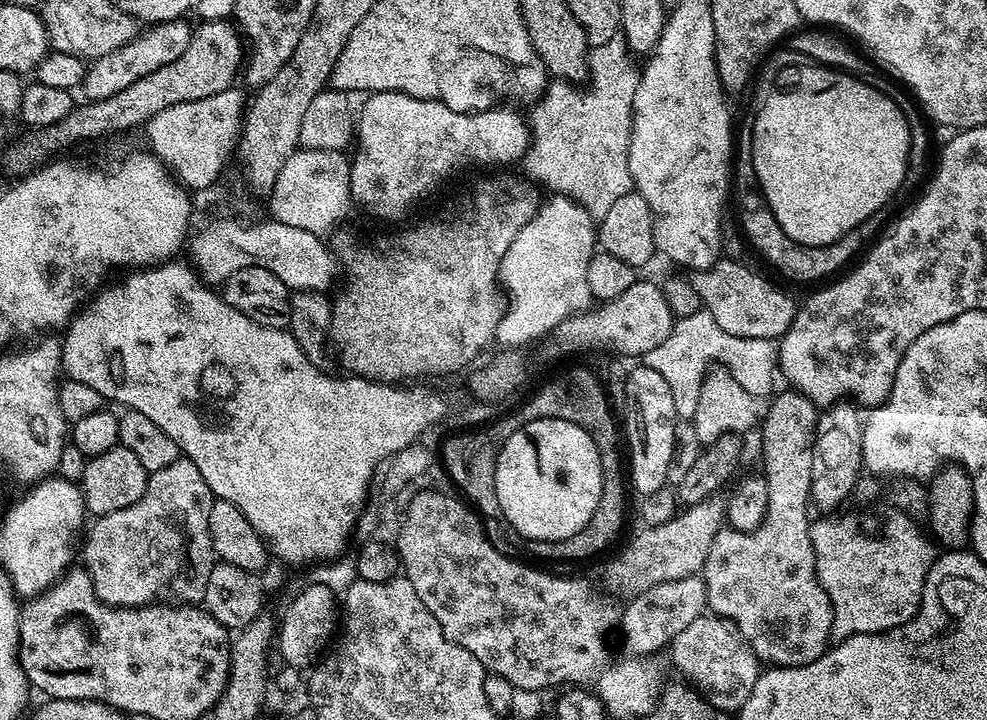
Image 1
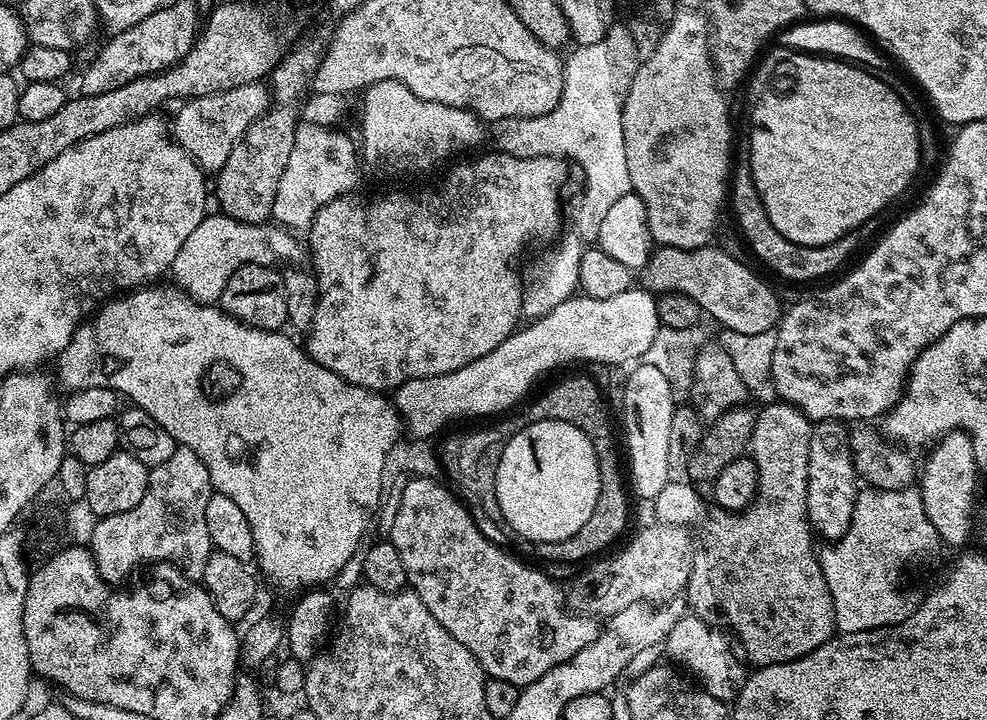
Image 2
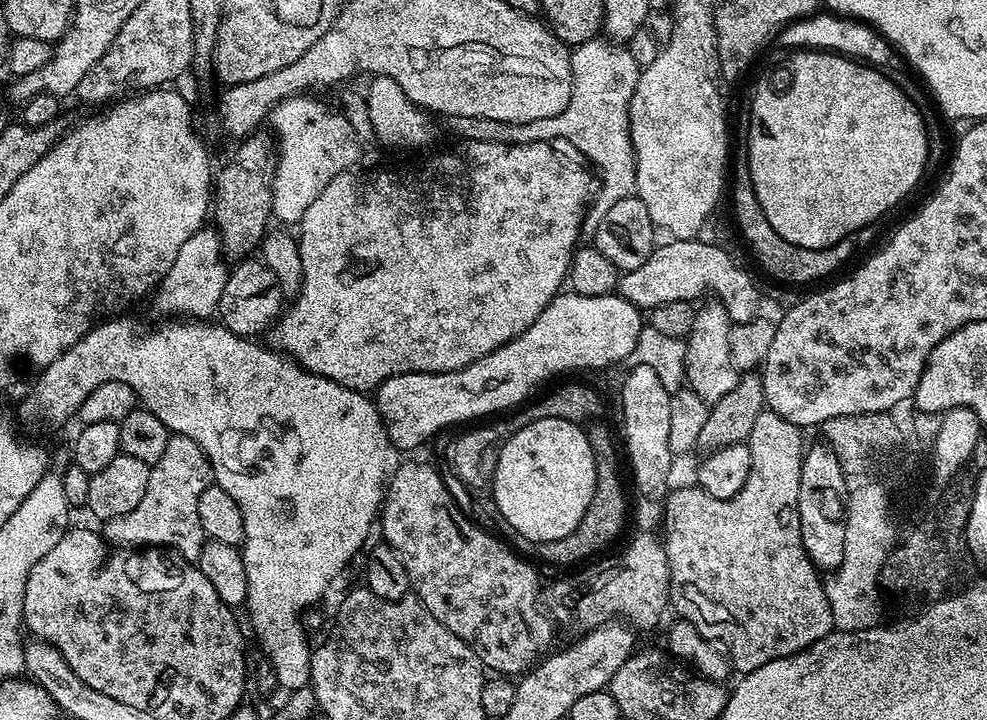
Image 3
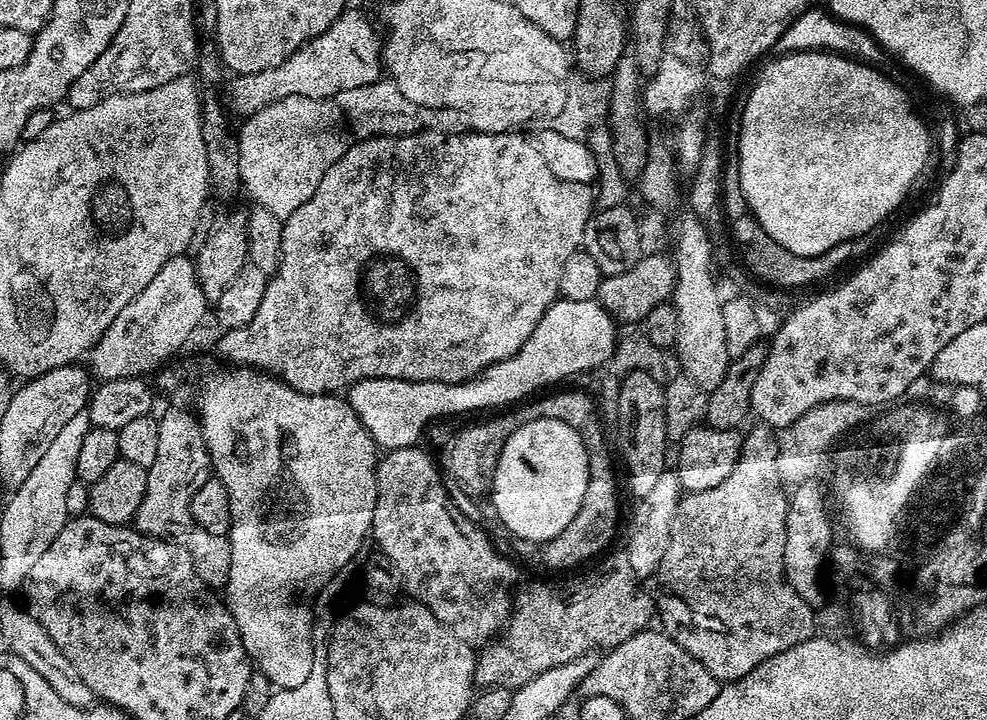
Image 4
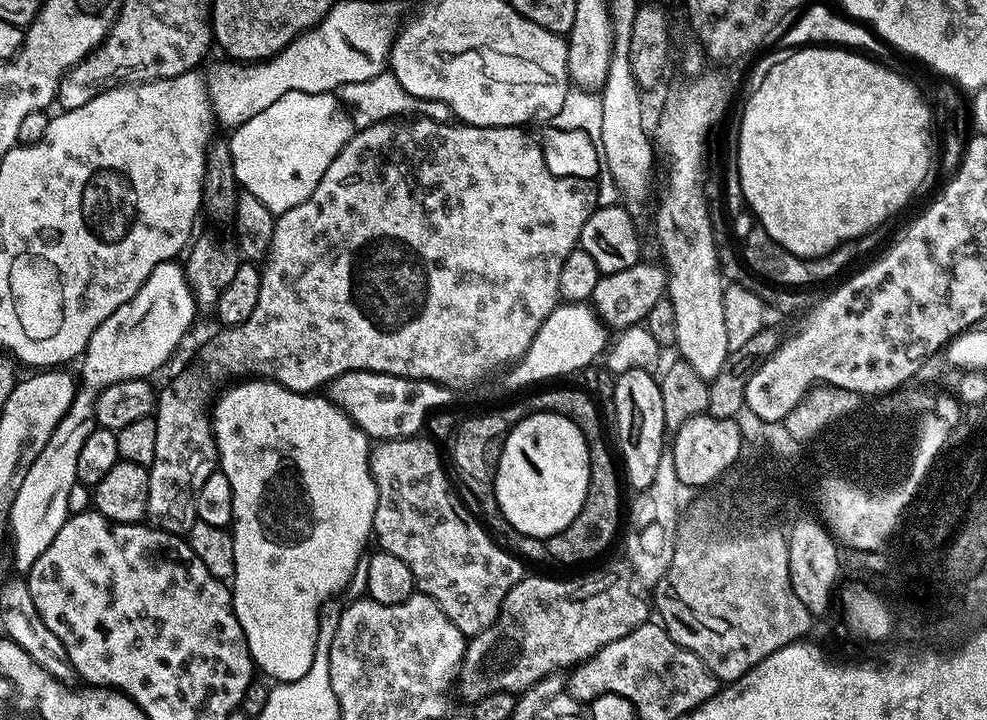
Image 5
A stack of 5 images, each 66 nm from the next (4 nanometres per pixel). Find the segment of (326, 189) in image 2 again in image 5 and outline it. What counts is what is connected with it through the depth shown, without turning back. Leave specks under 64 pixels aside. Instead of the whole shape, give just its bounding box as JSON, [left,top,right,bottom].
[228,92,354,214]

